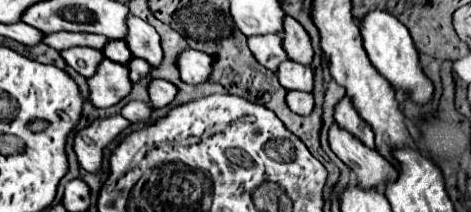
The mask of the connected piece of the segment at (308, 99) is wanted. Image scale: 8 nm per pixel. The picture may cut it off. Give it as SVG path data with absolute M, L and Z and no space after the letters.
M288 91L286 103L288 103L290 111L294 111L296 115L310 115L312 109L314 109L314 97L312 97L312 93Z

